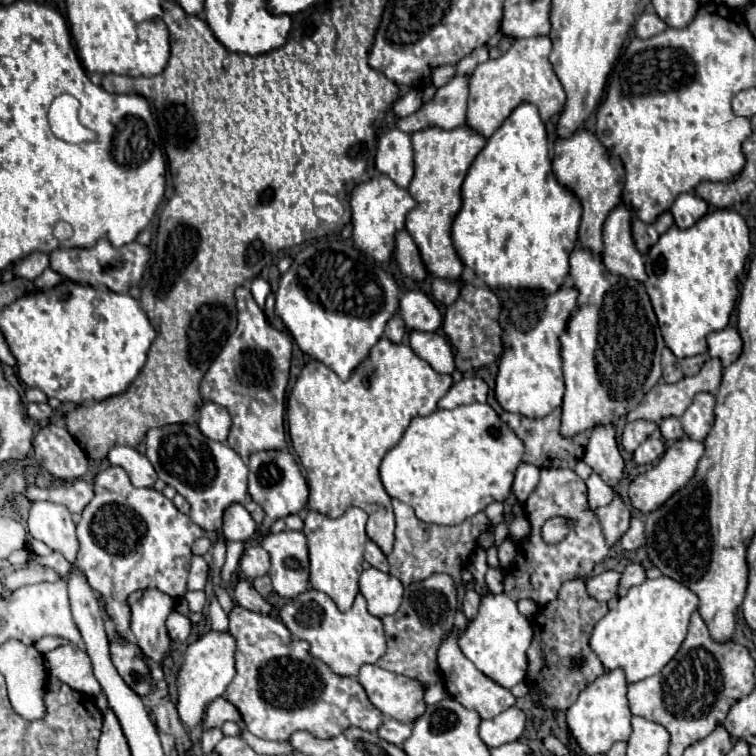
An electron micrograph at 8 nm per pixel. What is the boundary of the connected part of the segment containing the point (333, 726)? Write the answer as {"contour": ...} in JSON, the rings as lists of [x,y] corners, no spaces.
{"contour":[[[236,604],[230,614],[230,634],[236,640],[236,676],[226,688],[224,698],[240,710],[248,730],[254,736],[274,742],[286,742],[290,740],[290,734],[306,730],[316,738],[326,740],[336,738],[348,728],[360,728],[366,732],[376,732],[380,728],[382,714],[370,704],[360,682],[356,678],[338,676],[324,662],[312,658],[308,654],[308,644],[294,642],[288,628],[280,620],[266,614],[250,612]]]}

